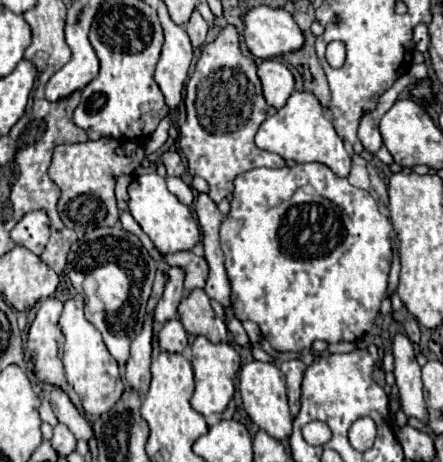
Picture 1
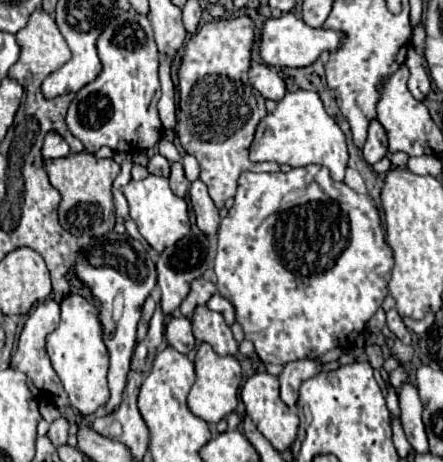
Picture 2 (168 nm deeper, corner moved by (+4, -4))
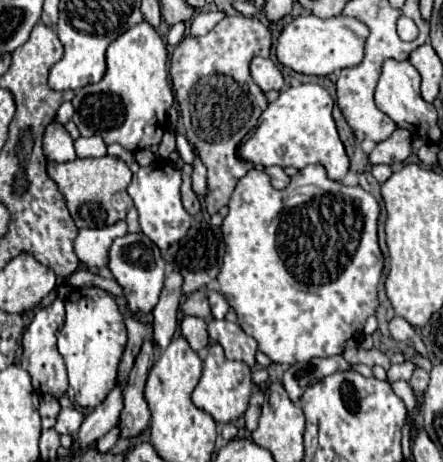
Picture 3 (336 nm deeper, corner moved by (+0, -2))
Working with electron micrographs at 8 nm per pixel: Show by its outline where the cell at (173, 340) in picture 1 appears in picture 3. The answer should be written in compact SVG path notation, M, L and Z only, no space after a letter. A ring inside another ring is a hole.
M184 317L180 323L182 335L190 343L194 351L200 351L208 345L208 333L206 333L206 321L200 317Z

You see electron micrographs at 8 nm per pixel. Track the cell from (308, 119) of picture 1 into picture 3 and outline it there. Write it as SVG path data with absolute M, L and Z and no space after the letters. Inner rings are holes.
M304 83L282 91L280 97L270 103L268 109L260 115L258 127L254 129L250 139L240 145L240 157L264 167L292 165L296 169L302 169L310 163L320 163L326 167L330 179L342 181L348 173L348 155L336 131L332 105L334 101L328 91L316 83Z

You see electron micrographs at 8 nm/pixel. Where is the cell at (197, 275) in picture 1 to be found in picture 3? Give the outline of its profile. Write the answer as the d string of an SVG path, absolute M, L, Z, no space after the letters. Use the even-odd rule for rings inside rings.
M198 289L192 295L188 295L188 299L182 305L184 315L194 315L194 317L202 317L202 319L210 319L210 305L208 305L208 295L206 289Z

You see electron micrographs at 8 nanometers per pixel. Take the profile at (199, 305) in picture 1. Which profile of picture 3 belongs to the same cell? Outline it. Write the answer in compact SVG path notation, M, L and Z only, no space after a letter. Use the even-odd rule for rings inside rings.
M210 319L208 321L208 335L212 341L218 341L224 347L228 359L244 361L250 367L256 365L256 341L242 331L238 323L230 323L226 319Z

